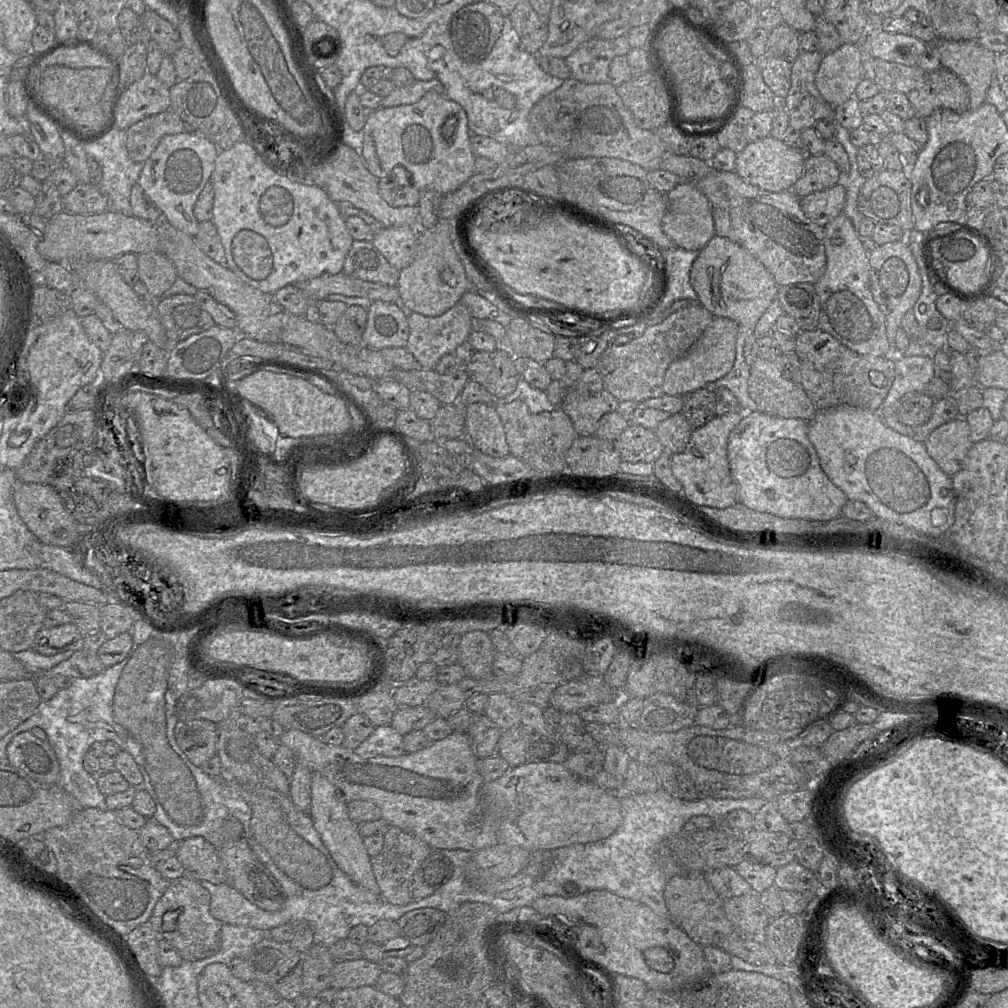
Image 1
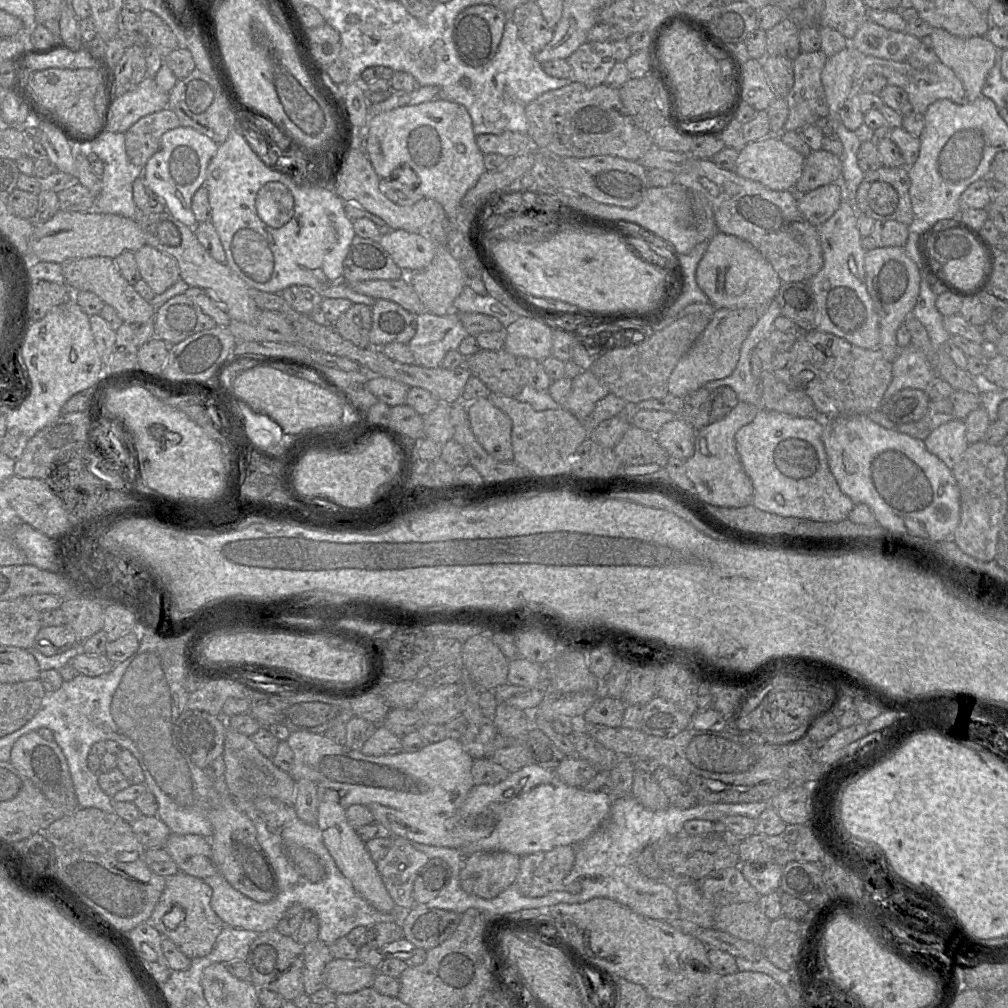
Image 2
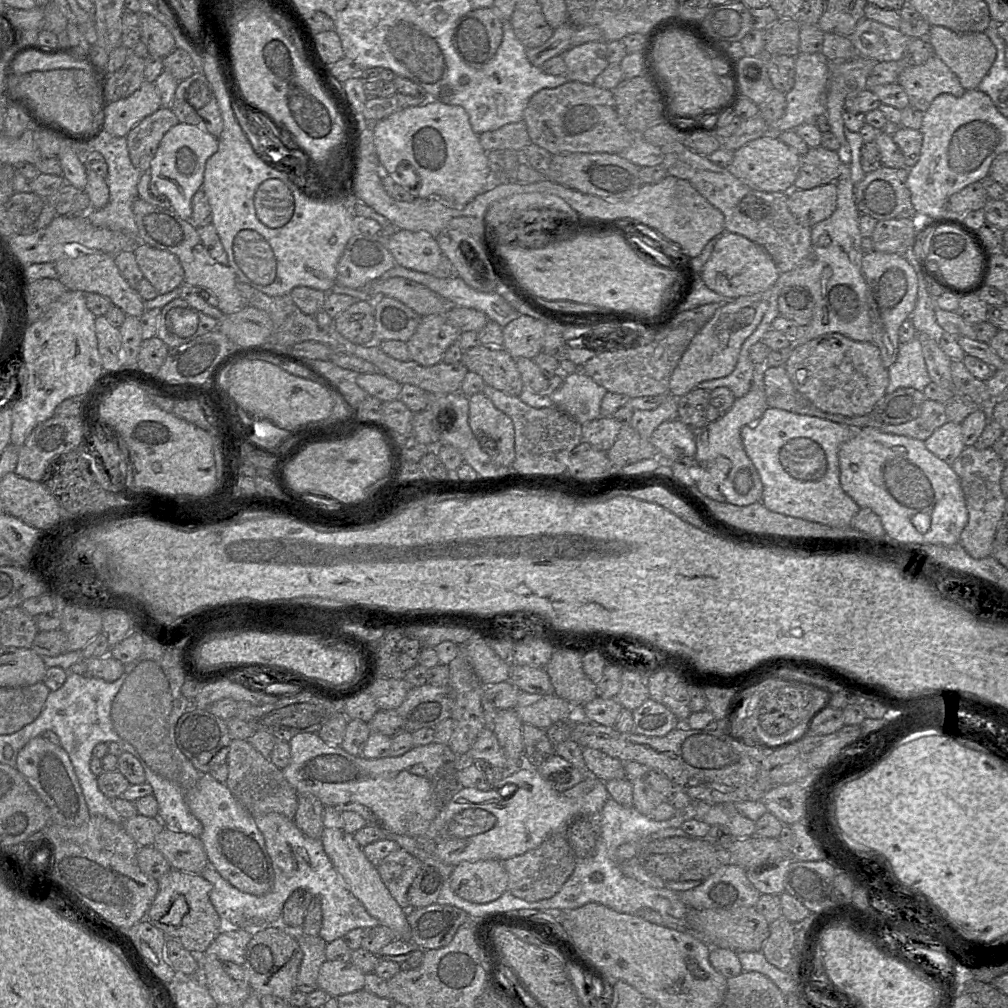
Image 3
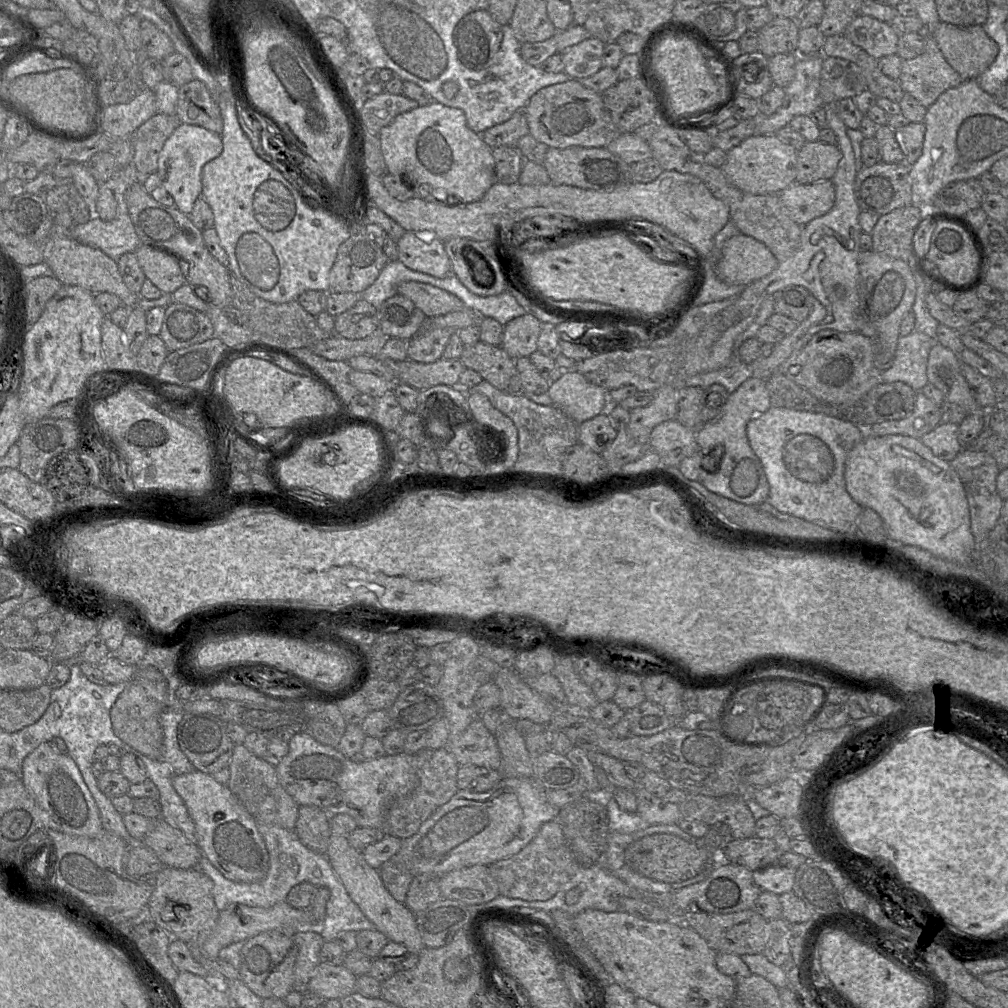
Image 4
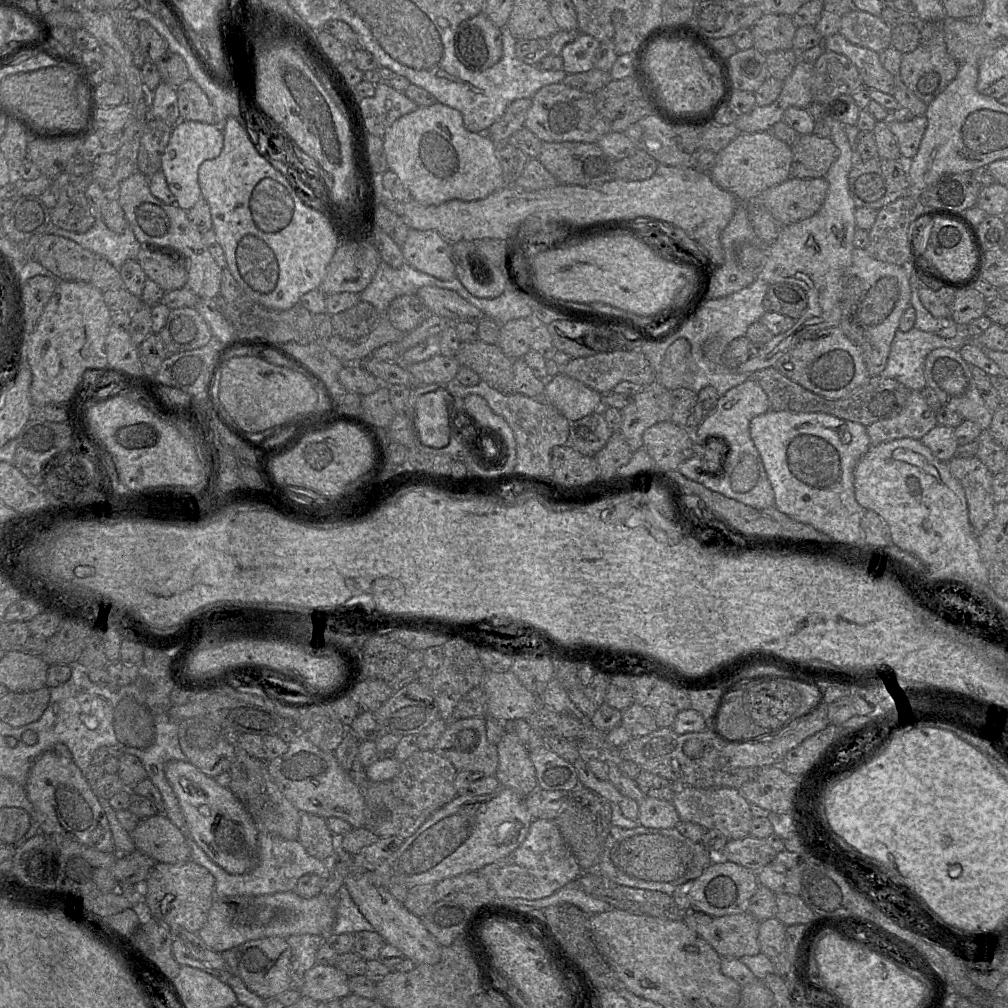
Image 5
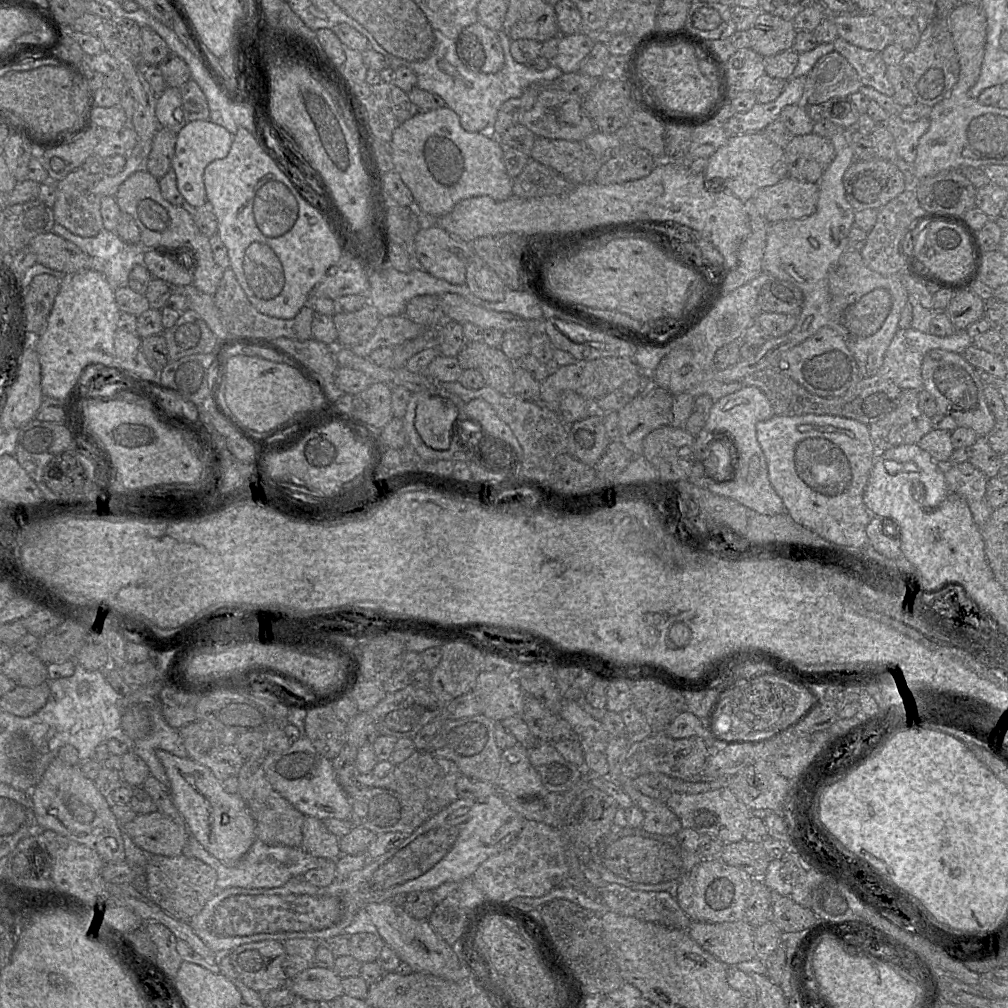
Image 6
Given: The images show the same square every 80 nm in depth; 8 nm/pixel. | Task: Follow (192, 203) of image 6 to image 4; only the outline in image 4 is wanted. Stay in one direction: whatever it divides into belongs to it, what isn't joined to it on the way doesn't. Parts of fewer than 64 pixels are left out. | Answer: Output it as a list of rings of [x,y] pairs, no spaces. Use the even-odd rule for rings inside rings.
[[[179,123],[165,141],[158,156],[156,172],[162,185],[173,197],[174,206],[183,214],[189,215],[196,199],[201,196],[201,171],[203,166],[217,158],[222,152],[221,134],[197,125]]]

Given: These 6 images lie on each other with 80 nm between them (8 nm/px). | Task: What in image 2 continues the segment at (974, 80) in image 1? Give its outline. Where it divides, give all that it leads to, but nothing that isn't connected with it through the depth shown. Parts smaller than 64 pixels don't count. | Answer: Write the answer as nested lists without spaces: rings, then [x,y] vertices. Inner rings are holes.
[[[933,28],[928,40],[923,41],[928,42],[938,56],[939,60],[946,66],[950,67],[959,77],[964,85],[968,101],[974,101],[982,95],[982,88],[990,70],[994,66],[997,54],[997,47],[989,39],[987,39],[986,36],[958,37],[950,34],[942,28]]]

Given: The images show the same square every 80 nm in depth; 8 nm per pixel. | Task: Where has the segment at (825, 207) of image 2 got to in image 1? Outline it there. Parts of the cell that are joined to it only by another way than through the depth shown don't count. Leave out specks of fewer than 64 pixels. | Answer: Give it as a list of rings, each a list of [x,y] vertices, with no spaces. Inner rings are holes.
[[[842,183],[811,193],[801,198],[805,215],[815,224],[824,227],[843,213],[846,201],[846,189]]]

